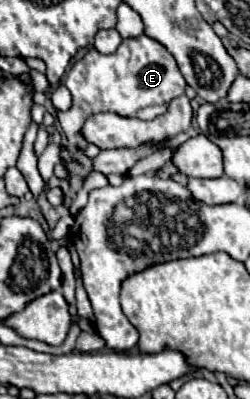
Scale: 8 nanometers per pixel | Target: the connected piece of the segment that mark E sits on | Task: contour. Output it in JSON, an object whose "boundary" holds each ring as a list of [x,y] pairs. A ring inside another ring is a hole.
{"boundary":[[[140,35],[138,39],[124,39],[112,55],[101,54],[93,47],[89,50],[80,61],[72,65],[64,81],[72,93],[72,107],[64,113],[58,113],[62,131],[66,133],[70,145],[78,149],[88,145],[78,131],[86,117],[98,111],[112,111],[124,117],[154,119],[168,109],[172,99],[184,95],[186,81],[180,75],[176,61],[172,55],[168,55],[166,47],[160,47],[160,43],[148,39],[146,35]]]}

